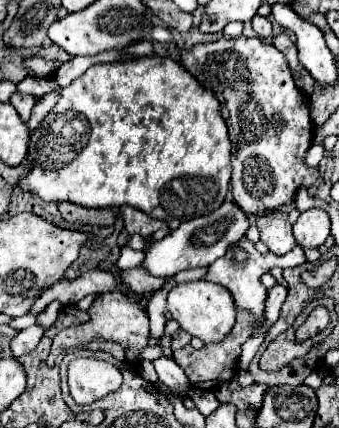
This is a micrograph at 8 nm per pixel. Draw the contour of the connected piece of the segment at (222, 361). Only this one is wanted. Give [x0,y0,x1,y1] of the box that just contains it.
[175,312,253,390]

